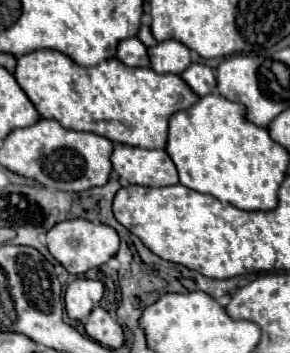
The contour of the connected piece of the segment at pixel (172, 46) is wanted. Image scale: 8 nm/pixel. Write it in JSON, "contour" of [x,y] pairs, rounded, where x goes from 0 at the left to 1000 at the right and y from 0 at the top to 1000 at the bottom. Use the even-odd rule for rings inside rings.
{"contour":[[[600,110],[510,133],[517,190],[538,207],[628,207],[655,184],[655,139]]]}

